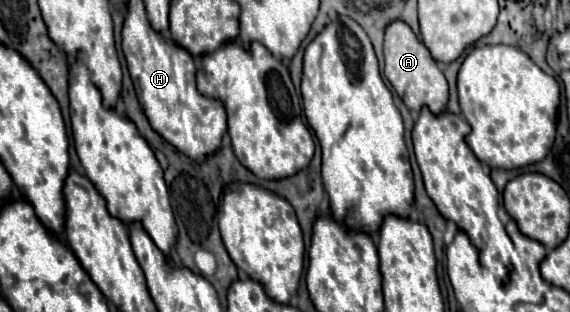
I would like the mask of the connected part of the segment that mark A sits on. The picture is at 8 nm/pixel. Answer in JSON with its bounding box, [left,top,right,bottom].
[383,20,449,114]

